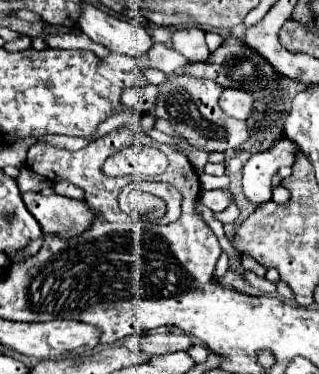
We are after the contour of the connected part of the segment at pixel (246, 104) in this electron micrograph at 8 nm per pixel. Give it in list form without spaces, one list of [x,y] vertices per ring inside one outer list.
[[[225,88],[219,98],[219,106],[227,116],[237,118],[237,120],[245,120],[253,110],[253,98],[245,90]]]

